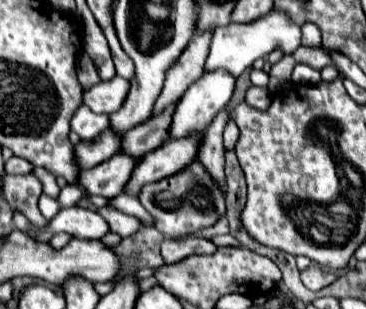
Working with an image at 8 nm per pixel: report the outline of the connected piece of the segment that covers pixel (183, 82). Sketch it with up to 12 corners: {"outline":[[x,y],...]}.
{"outline":[[211,34],[193,38],[167,70],[153,116],[203,74]]}

